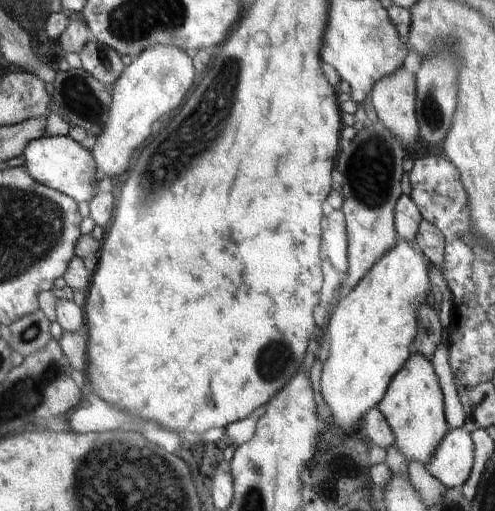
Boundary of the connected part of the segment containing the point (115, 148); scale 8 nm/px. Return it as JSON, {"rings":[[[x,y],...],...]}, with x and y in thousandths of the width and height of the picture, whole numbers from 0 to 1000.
{"rings":[[[313,84],[246,135],[230,172],[222,172],[228,198],[220,213],[220,237],[204,268],[194,272],[188,294],[204,327],[208,356],[257,331],[265,299],[305,264],[305,241],[313,241],[325,225],[354,217],[376,198],[374,186],[384,182],[386,166],[394,166],[390,129],[388,102],[358,88]]]}

